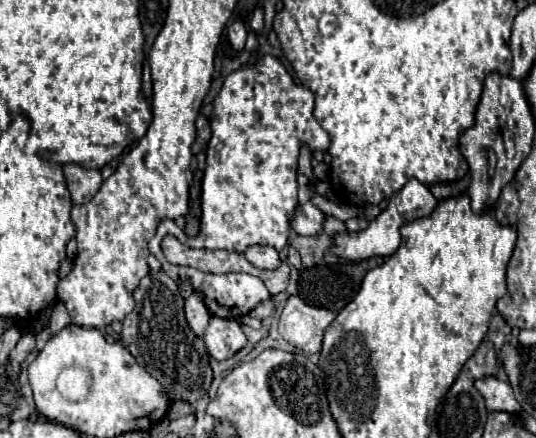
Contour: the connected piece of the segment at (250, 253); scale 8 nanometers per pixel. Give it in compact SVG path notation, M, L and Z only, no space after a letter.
M251 245L245 249L243 255L259 269L275 269L281 263L275 247L269 247L269 245Z

